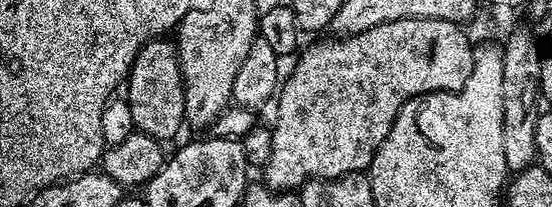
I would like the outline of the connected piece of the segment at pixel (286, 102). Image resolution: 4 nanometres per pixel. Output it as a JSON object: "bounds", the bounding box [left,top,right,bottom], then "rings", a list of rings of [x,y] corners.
{"bounds":[263,16,474,191],"rings":[[[404,16],[390,17],[387,24],[375,24],[375,28],[367,28],[358,34],[347,34],[334,37],[334,42],[321,42],[318,46],[309,46],[305,51],[300,51],[301,59],[293,66],[289,79],[284,79],[279,93],[276,95],[277,119],[271,122],[273,139],[271,140],[271,156],[263,167],[263,181],[272,190],[296,191],[306,182],[315,178],[342,178],[344,174],[355,174],[368,171],[375,152],[379,152],[379,144],[387,140],[387,132],[391,132],[391,124],[399,116],[403,104],[407,100],[418,98],[420,94],[433,94],[436,90],[461,90],[467,84],[467,76],[471,76],[473,67],[474,43],[469,43],[469,38],[464,34],[462,27],[456,22],[448,22],[442,18],[407,18]]]}

